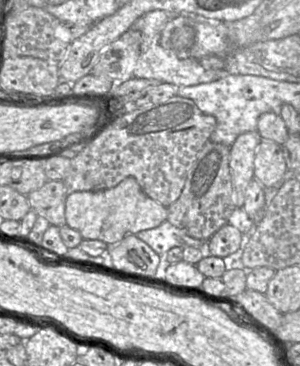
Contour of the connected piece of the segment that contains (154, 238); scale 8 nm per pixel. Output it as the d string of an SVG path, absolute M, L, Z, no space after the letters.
M167 220L156 228L138 232L136 236L148 244L163 262L165 262L167 252L173 247L195 247L206 251L208 243L208 240L188 236Z

